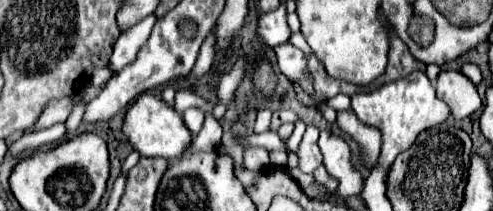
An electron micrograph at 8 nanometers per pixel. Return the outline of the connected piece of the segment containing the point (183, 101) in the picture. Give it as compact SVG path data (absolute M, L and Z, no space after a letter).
M179 90L175 96L175 110L183 113L187 108L195 107L207 113L212 111L214 103L189 91Z

